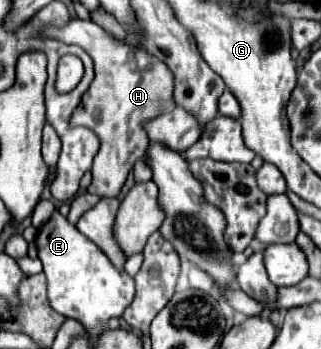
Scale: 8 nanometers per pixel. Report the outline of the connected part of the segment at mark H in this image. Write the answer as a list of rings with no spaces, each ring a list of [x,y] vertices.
[[[72,16],[62,28],[52,24],[44,26],[42,34],[64,44],[82,46],[94,60],[96,78],[84,94],[82,104],[72,114],[72,124],[86,126],[100,138],[100,150],[94,158],[92,184],[88,186],[88,192],[96,196],[118,198],[134,162],[146,156],[148,136],[142,128],[142,122],[160,116],[174,104],[172,72],[158,58],[128,46],[128,42],[114,40],[98,24],[84,22],[76,16]]]

